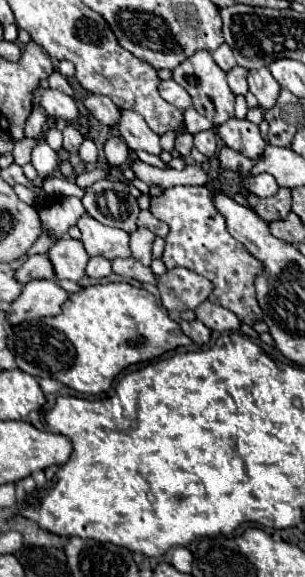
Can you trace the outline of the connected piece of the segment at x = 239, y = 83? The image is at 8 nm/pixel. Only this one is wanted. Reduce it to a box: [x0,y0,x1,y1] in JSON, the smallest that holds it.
[227,66,247,96]

